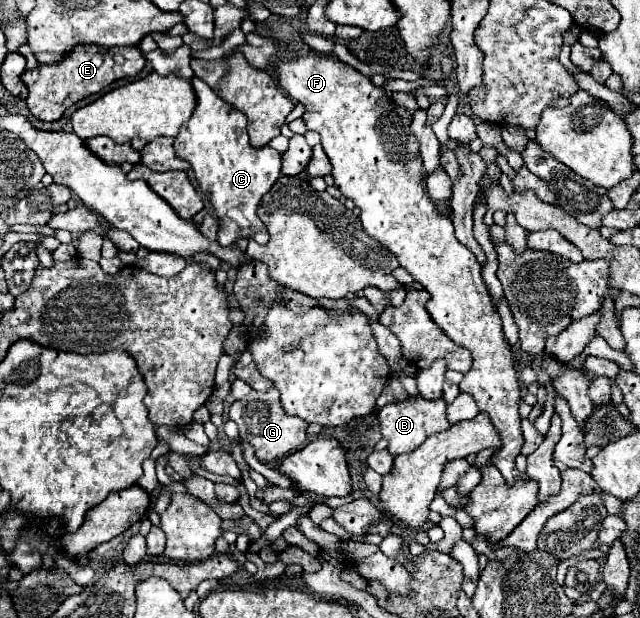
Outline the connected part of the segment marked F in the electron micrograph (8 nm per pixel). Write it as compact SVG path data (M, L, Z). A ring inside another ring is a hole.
M305 57L305 59L279 59L277 61L279 83L285 93L305 105L305 123L307 129L313 129L321 135L321 145L333 165L333 177L337 179L337 189L343 193L345 199L351 199L361 209L361 223L363 229L385 245L397 259L399 265L405 267L415 281L419 281L429 293L431 299L427 301L427 311L435 325L457 345L463 345L473 355L473 367L463 375L459 389L469 393L481 411L485 411L501 437L501 447L495 449L491 455L491 463L503 473L505 483L515 483L515 457L521 453L523 447L523 431L521 431L521 417L519 417L519 401L521 401L521 387L517 379L517 359L511 345L505 339L501 317L493 305L493 299L481 279L481 263L475 255L457 241L455 227L451 217L441 215L427 191L427 175L423 175L423 167L419 167L419 145L411 135L411 117L405 113L403 107L395 107L391 101L383 99L383 91L375 87L369 77L361 75L351 65L329 59L329 57Z

